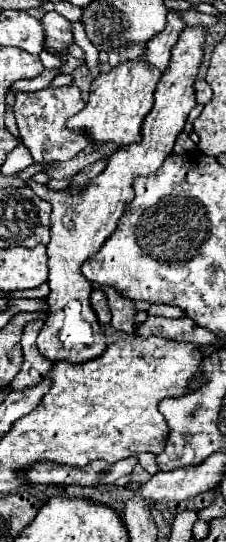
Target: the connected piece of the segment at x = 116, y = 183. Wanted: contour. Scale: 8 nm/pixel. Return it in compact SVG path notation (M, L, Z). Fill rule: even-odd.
M187 26L177 44L171 50L169 66L163 72L161 82L155 90L155 106L145 116L145 122L141 124L141 142L133 146L123 146L117 150L109 162L107 168L91 178L85 188L77 192L69 190L51 190L45 184L39 184L31 178L25 180L25 184L35 190L41 200L49 202L53 206L51 214L51 242L47 244L47 258L49 258L49 288L51 294L47 296L47 320L37 336L37 348L39 352L49 360L65 360L71 364L83 364L87 360L97 358L107 348L107 338L99 326L99 320L91 308L91 282L81 274L81 266L85 260L89 260L97 250L101 250L105 238L113 234L117 228L117 222L121 214L125 212L125 206L133 198L133 180L137 176L149 176L153 174L163 160L171 154L177 134L183 130L187 116L191 108L195 106L195 94L193 84L197 76L197 68L203 60L203 42L205 42L207 26Z

